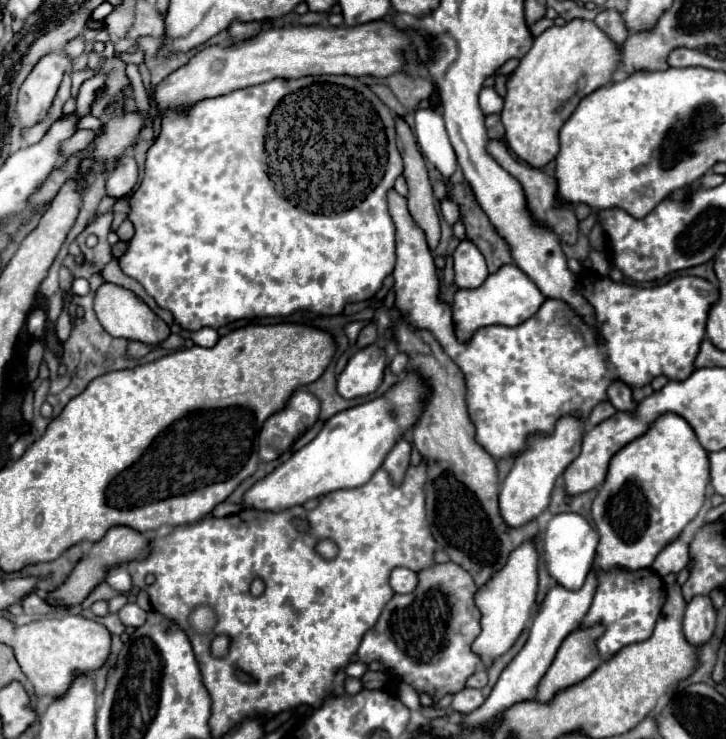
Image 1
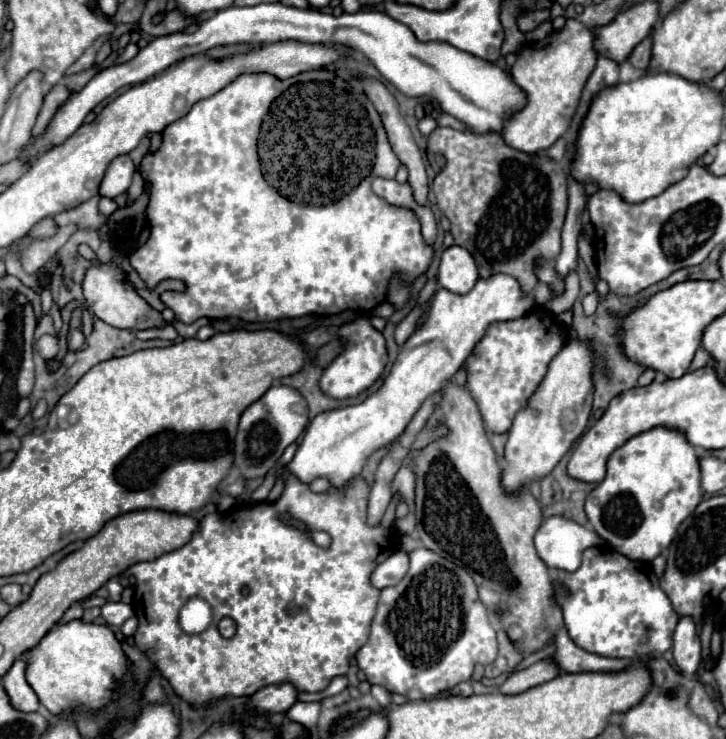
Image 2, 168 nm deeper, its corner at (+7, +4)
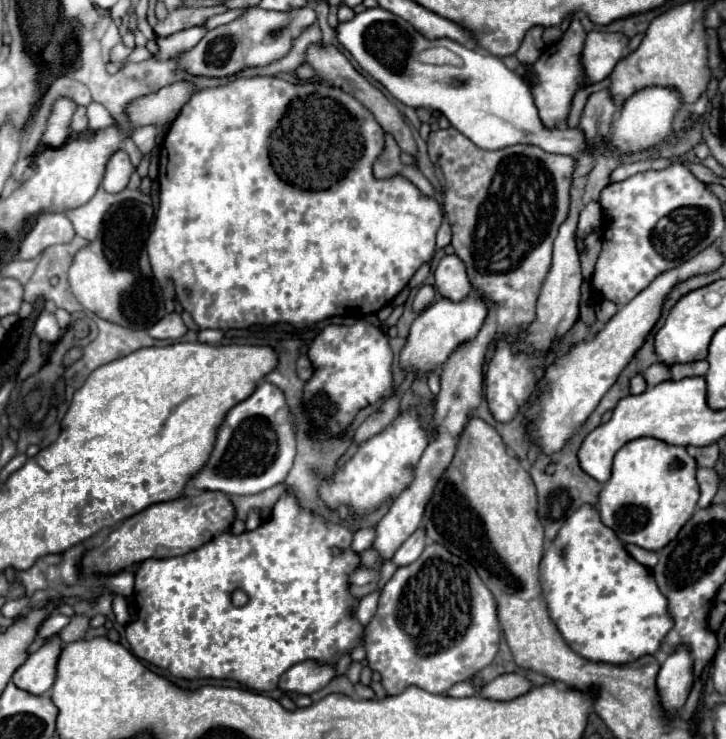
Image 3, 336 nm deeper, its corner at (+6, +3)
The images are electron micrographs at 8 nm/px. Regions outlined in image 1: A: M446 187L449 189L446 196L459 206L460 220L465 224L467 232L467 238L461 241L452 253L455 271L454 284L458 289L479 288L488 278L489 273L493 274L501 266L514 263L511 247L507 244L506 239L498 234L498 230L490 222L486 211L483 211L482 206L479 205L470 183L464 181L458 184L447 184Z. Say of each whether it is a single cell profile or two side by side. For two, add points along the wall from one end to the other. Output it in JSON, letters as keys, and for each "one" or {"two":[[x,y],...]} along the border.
{"A":{"two":[[466,239],[478,249],[490,272]]}}

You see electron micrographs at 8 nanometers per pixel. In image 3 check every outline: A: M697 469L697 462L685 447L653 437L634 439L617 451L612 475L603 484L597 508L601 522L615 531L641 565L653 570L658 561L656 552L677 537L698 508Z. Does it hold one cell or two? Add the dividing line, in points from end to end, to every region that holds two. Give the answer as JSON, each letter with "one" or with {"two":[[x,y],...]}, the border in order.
{"A":{"two":[[626,544],[633,543],[655,552]]}}

